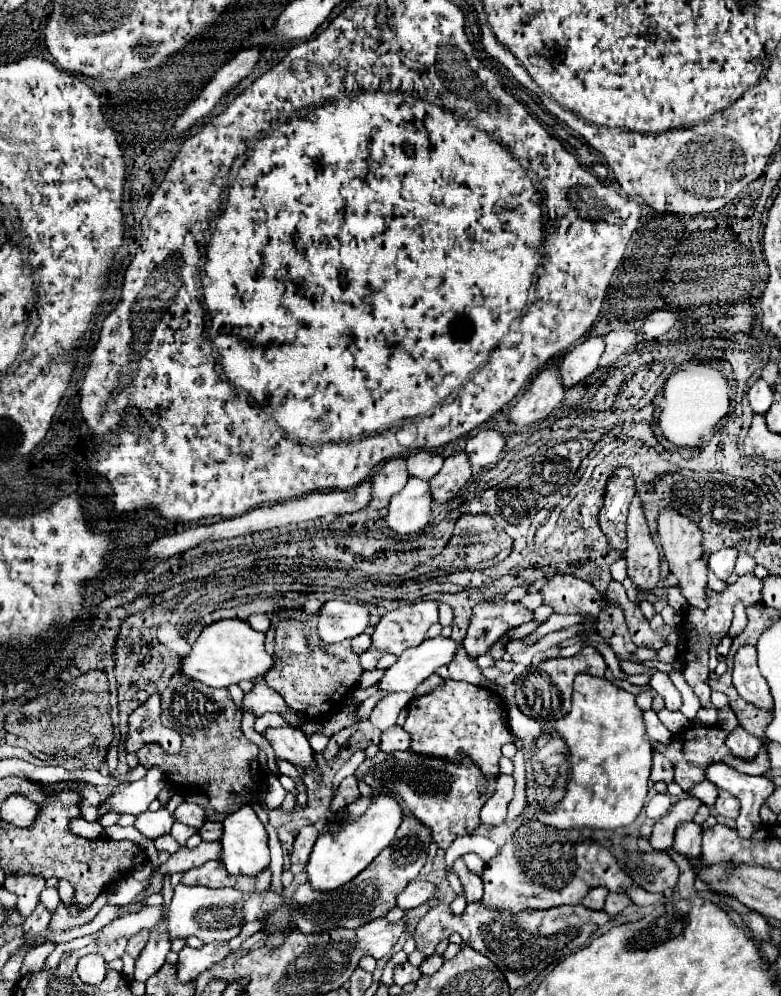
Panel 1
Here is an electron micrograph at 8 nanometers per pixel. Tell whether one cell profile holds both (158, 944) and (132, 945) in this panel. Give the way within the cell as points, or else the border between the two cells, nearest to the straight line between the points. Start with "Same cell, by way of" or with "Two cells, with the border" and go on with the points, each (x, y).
Two cells, with the border (135, 959), (137, 959), (142, 954), (143, 948), (145, 948), (145, 946), (147, 945), (150, 933)

